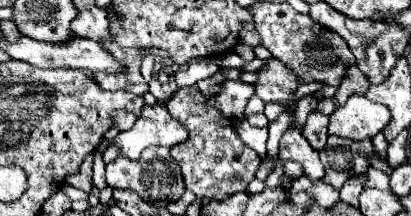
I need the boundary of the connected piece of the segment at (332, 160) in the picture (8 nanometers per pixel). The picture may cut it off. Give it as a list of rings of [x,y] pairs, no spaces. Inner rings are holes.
[[[330,136],[326,148],[320,152],[320,160],[326,170],[322,182],[340,190],[348,178],[362,174],[368,168],[366,154],[376,154],[370,140],[352,142],[340,136]]]

